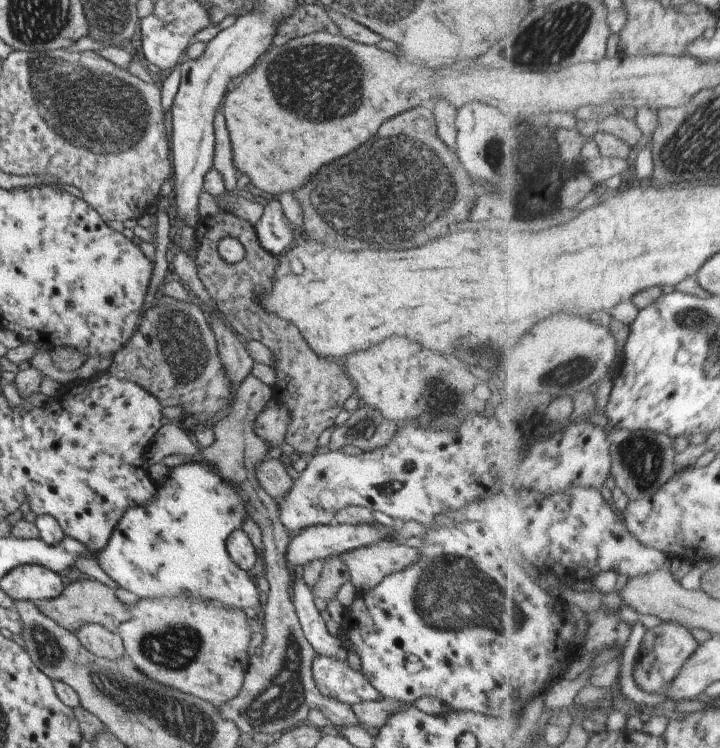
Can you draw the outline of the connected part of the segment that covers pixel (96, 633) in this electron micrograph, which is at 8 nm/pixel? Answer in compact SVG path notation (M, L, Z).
M86 624L75 634L84 648L87 648L94 656L108 660L120 660L127 655L122 637L99 624Z

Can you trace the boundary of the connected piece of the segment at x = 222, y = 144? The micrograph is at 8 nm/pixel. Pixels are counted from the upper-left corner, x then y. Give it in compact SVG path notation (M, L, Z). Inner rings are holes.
M220 111L214 116L214 134L216 138L216 150L213 156L213 168L222 176L226 191L235 190L239 175L234 162L232 162L232 142L230 132L224 126L224 116Z

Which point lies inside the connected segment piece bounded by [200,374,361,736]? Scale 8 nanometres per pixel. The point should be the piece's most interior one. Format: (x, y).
(279, 690)

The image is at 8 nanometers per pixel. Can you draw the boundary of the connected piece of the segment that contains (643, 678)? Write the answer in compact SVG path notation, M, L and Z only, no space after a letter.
M662 622L660 626L648 630L640 643L638 662L633 669L636 685L642 691L662 694L678 678L688 659L700 650L700 645L690 629L681 624Z

